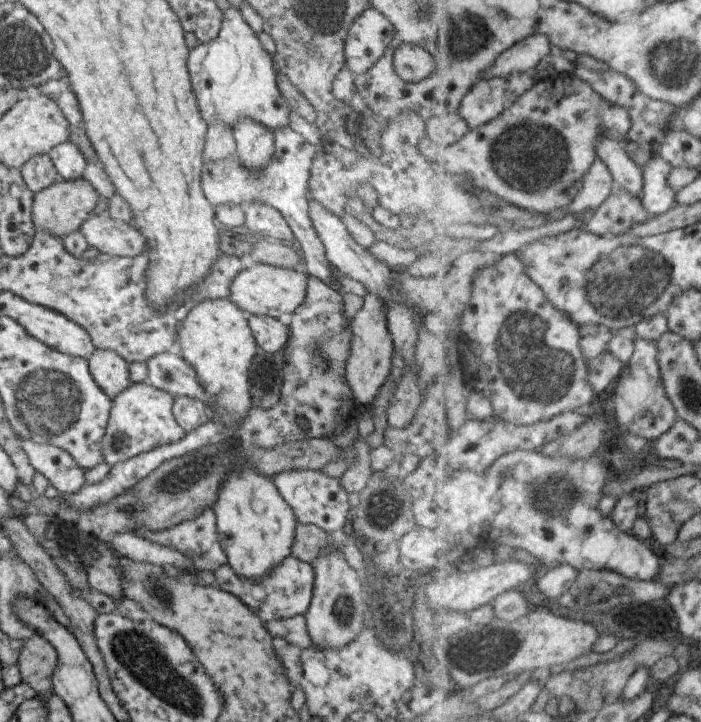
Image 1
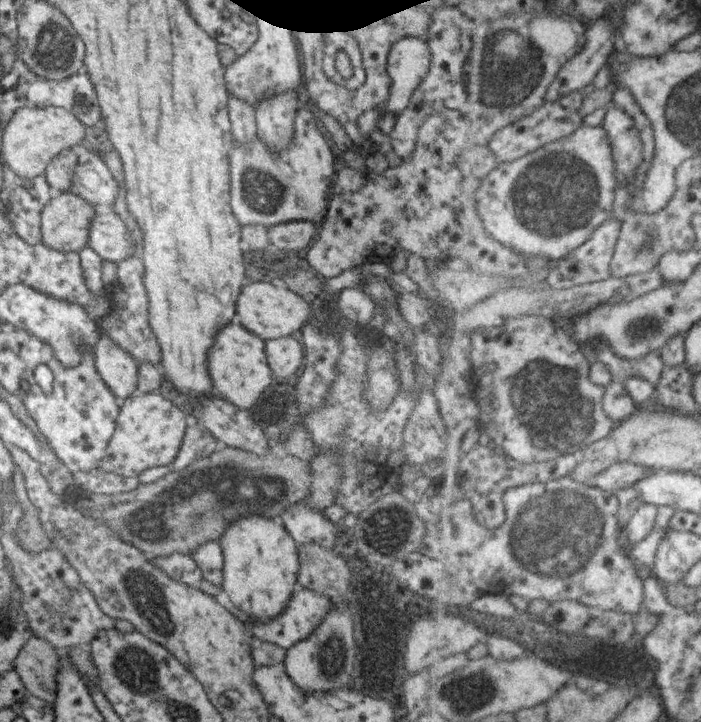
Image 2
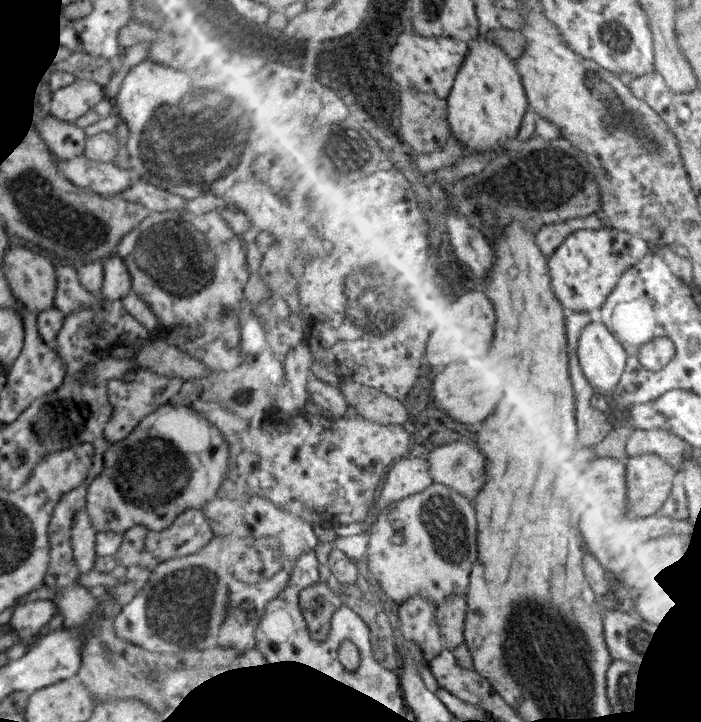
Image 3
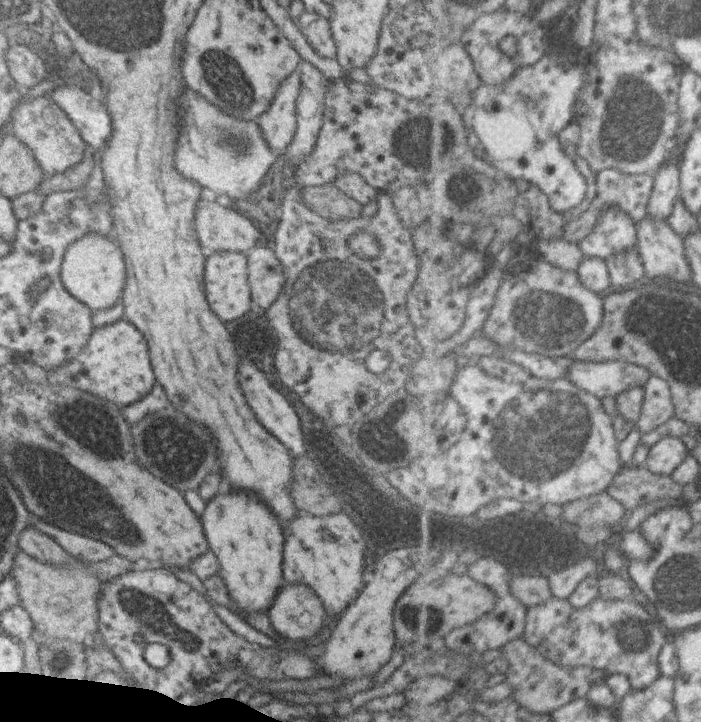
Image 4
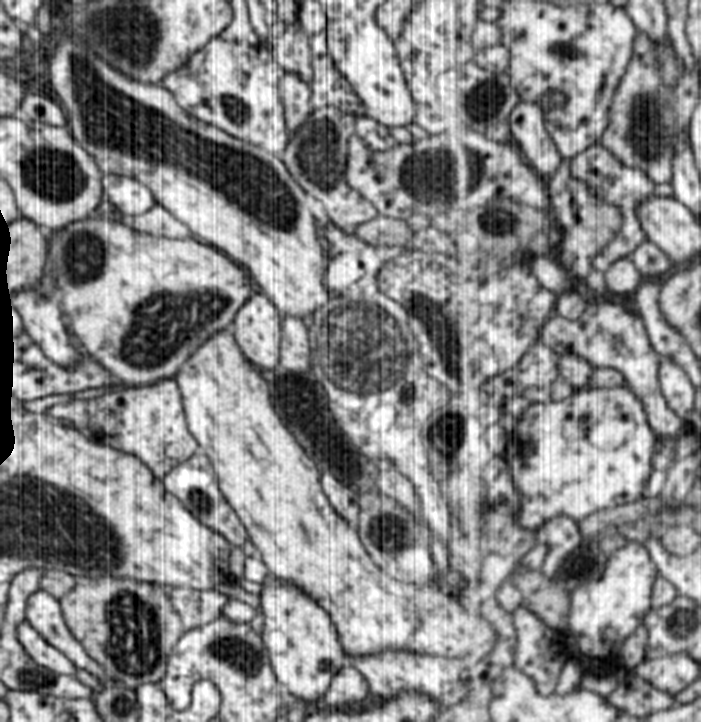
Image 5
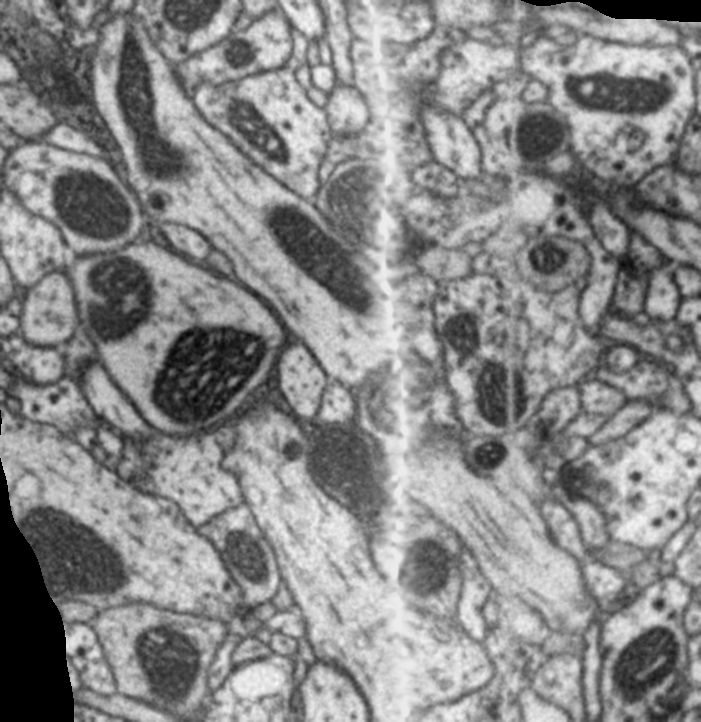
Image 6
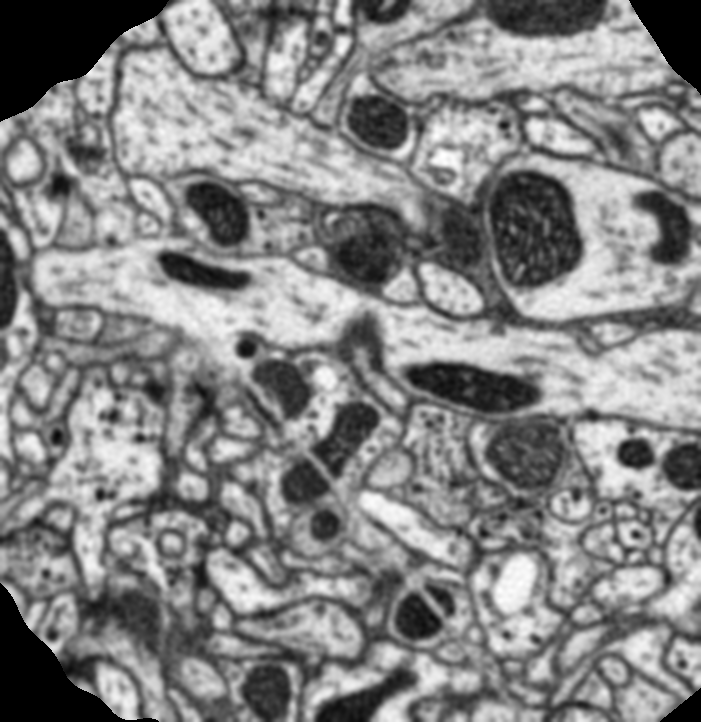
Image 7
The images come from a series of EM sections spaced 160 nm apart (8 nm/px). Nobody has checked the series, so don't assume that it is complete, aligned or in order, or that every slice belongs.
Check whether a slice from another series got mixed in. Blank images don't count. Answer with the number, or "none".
none

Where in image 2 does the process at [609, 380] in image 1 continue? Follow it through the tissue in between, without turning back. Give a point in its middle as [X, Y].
[619, 404]

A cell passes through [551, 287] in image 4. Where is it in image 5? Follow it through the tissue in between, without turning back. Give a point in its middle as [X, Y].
[609, 337]

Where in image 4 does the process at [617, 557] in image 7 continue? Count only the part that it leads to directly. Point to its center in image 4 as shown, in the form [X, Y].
[278, 125]

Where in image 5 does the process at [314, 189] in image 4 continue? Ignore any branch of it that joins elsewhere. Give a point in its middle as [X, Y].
[382, 231]

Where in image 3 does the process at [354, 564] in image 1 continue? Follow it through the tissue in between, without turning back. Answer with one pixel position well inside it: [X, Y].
[424, 118]

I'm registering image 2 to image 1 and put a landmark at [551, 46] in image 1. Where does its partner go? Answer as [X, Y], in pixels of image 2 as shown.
[584, 87]

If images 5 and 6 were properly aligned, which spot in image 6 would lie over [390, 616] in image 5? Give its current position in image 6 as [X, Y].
[421, 648]

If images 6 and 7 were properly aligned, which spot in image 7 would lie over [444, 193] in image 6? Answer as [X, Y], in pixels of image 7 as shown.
[445, 513]

